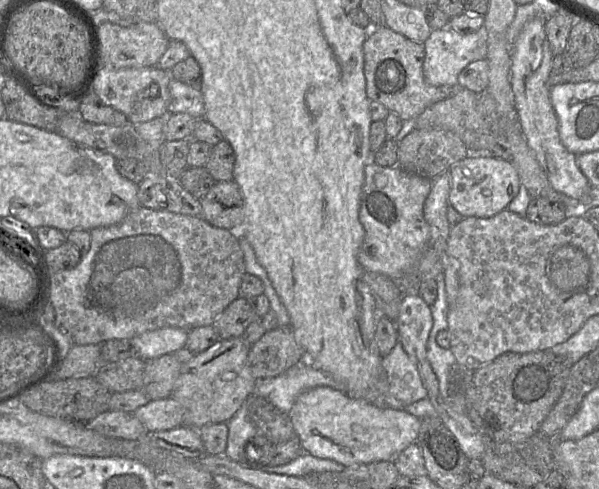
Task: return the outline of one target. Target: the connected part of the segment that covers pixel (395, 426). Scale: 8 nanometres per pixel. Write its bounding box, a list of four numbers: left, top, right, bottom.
[289,387,421,467]

